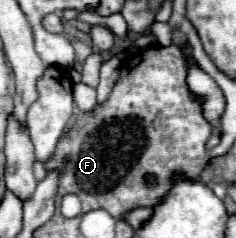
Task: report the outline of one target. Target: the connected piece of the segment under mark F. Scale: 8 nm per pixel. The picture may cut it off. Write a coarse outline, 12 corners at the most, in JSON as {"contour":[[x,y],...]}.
{"contour":[[186,36],[120,66],[46,172],[114,218],[198,178]]}

